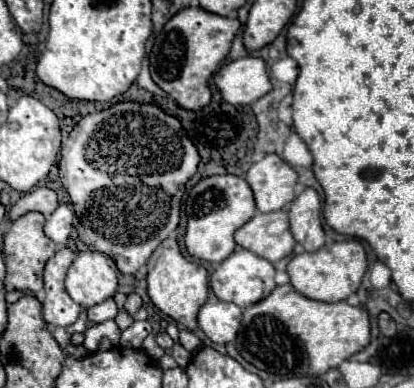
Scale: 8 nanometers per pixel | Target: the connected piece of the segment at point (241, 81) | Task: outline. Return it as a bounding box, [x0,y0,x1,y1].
[214,57,272,105]

